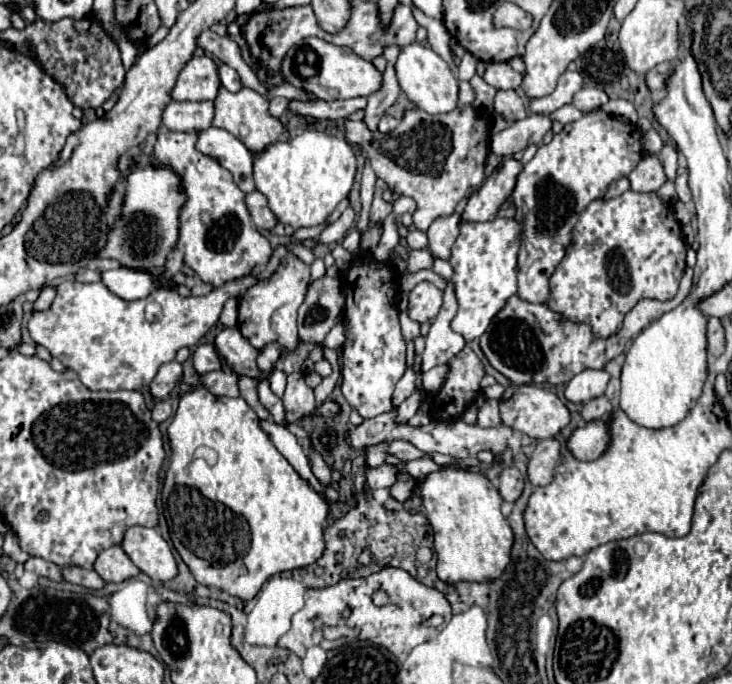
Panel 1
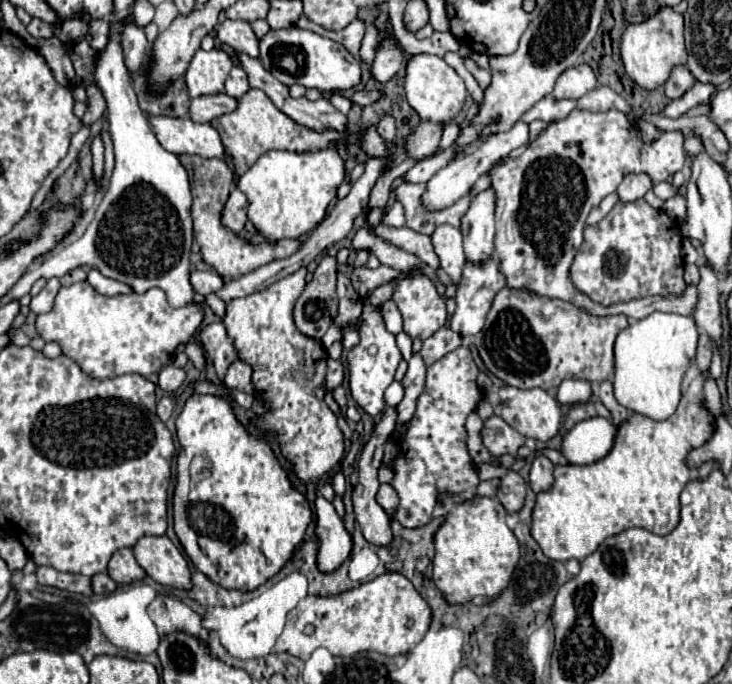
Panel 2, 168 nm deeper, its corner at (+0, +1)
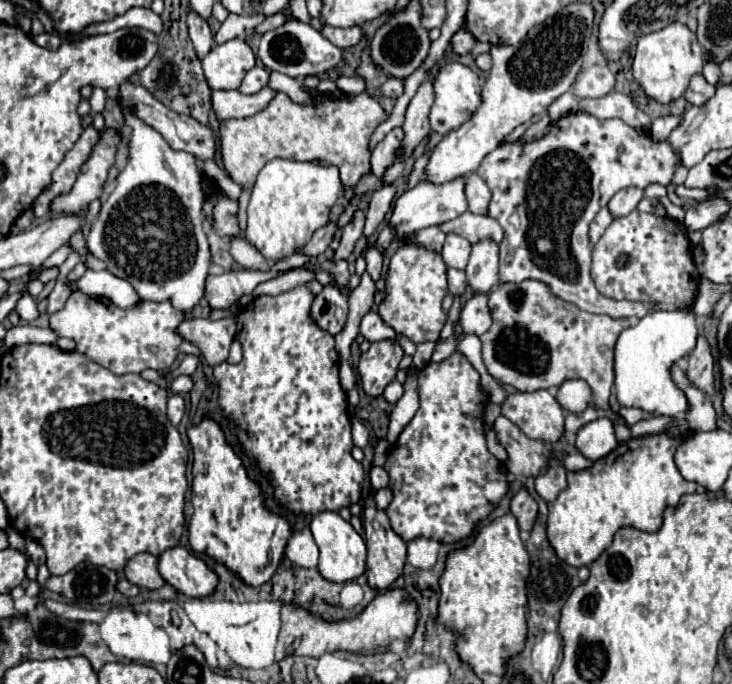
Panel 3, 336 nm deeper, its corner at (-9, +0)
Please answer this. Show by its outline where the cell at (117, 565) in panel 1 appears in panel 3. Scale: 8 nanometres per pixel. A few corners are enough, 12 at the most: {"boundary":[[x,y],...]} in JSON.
{"boundary":[[136,554],[124,568],[132,584],[154,590],[166,584],[152,554]]}

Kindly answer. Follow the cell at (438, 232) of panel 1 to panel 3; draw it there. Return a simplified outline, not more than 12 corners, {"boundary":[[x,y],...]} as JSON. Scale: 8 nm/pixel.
{"boundary":[[446,234],[442,260],[464,270],[470,242],[458,234]]}

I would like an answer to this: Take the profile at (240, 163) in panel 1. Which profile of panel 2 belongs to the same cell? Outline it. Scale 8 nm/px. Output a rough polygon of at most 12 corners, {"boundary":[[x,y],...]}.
{"boundary":[[189,117],[149,123],[175,155],[225,157],[219,133]]}

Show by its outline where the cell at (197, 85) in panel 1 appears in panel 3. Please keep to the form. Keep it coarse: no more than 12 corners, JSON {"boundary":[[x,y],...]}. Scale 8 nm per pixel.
{"boundary":[[234,38],[202,60],[210,90],[234,90],[254,64],[252,48]]}

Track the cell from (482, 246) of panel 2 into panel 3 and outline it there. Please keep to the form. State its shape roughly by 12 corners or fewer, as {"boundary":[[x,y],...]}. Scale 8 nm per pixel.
{"boundary":[[498,244],[472,246],[466,278],[474,292],[498,284]]}

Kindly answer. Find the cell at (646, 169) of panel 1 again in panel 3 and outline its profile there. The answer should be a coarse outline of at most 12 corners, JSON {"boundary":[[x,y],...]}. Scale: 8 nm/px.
{"boundary":[[624,188],[608,202],[612,216],[626,216],[644,190]]}

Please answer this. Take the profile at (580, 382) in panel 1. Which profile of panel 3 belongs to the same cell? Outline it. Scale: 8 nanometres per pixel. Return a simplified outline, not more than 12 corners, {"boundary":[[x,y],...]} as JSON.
{"boundary":[[566,380],[556,400],[568,412],[584,412],[592,390],[584,380]]}

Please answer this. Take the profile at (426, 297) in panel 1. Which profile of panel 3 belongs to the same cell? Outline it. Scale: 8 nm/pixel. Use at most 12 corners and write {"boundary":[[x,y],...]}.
{"boundary":[[440,254],[390,260],[378,314],[414,344],[440,340],[448,292]]}

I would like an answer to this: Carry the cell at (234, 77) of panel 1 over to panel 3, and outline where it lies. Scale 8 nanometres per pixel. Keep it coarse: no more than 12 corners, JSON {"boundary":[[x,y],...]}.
{"boundary":[[254,66],[238,88],[256,94],[268,84],[268,70]]}

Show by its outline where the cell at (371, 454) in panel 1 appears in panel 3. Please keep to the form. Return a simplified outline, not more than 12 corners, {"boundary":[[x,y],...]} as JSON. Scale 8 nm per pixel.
{"boundary":[[374,492],[364,500],[368,584],[386,590],[402,572],[406,542]]}

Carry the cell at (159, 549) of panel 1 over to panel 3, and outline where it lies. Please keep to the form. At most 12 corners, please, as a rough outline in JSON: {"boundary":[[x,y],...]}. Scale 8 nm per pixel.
{"boundary":[[182,546],[158,556],[170,586],[190,598],[218,584],[206,562]]}

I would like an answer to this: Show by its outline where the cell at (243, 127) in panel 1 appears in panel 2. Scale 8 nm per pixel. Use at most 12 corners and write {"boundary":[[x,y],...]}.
{"boundary":[[259,89],[213,119],[227,157],[243,175],[271,149],[335,149],[347,131],[299,125]]}

